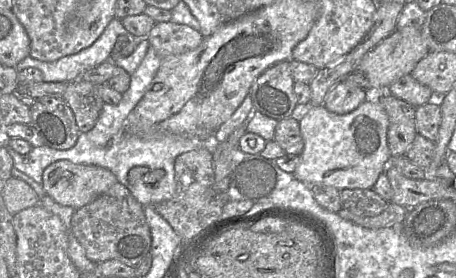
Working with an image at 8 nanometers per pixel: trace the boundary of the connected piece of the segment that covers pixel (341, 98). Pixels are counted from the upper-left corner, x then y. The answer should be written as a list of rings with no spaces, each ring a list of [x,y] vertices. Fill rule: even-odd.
[[[341,81],[326,94],[323,105],[329,112],[344,115],[357,109],[366,100],[367,91]]]

